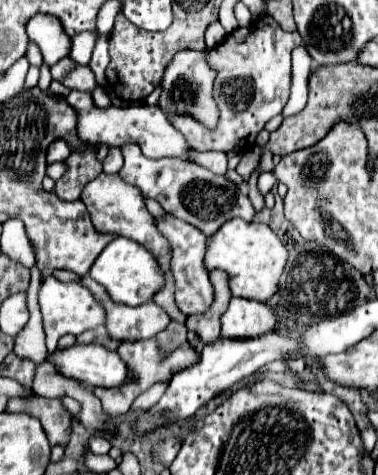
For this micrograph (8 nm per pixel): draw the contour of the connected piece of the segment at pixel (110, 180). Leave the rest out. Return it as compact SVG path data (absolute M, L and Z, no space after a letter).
M101 173L99 177L95 177L93 181L89 181L85 187L83 187L83 193L81 193L81 199L83 203L87 205L87 211L91 215L91 221L95 225L95 229L99 233L111 233L111 235L121 235L121 237L127 237L131 241L137 241L139 245L143 245L147 251L151 251L159 263L159 269L163 269L163 275L165 275L165 285L159 293L155 293L153 301L161 307L165 307L169 311L169 315L179 321L179 323L185 323L185 315L179 313L177 305L175 305L175 285L173 285L173 275L169 271L169 257L171 257L171 249L167 245L167 241L159 235L157 227L155 227L155 219L153 215L147 211L145 203L143 203L143 195L139 189L135 189L133 185L127 185L119 175L105 175Z

